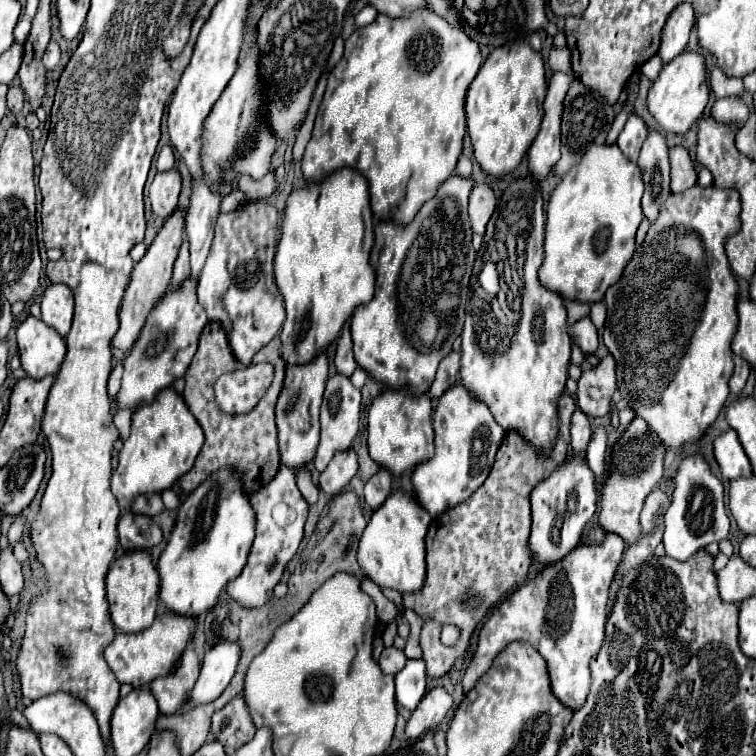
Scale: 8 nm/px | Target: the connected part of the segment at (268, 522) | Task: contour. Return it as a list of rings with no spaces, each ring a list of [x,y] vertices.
[[[280,465],[276,477],[266,483],[260,491],[250,495],[252,509],[256,511],[256,539],[250,547],[248,563],[242,573],[232,579],[226,587],[226,593],[242,607],[262,607],[274,597],[274,587],[280,581],[288,561],[298,551],[298,545],[304,535],[304,523],[308,515],[308,503],[296,487],[296,473],[286,465]]]

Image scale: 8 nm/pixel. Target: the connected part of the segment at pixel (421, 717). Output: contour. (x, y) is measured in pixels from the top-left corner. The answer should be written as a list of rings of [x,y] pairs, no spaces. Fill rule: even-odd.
[[[444,687],[430,689],[420,701],[420,705],[416,707],[416,711],[412,711],[412,717],[406,725],[406,737],[418,739],[426,729],[436,727],[446,717],[452,703],[454,701]]]

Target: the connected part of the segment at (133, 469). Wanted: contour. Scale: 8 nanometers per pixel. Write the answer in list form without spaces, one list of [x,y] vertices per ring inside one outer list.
[[[172,387],[162,389],[150,405],[138,407],[132,415],[130,437],[124,441],[118,467],[112,475],[112,493],[116,495],[120,509],[126,511],[138,495],[170,489],[186,471],[190,471],[204,440],[200,423],[186,407],[182,395],[178,395]]]

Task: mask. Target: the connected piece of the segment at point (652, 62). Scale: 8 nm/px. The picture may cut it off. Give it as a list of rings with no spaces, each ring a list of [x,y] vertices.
[[[655,55],[640,67],[640,72],[653,82],[658,77],[662,67],[663,62],[661,58],[658,55]]]

